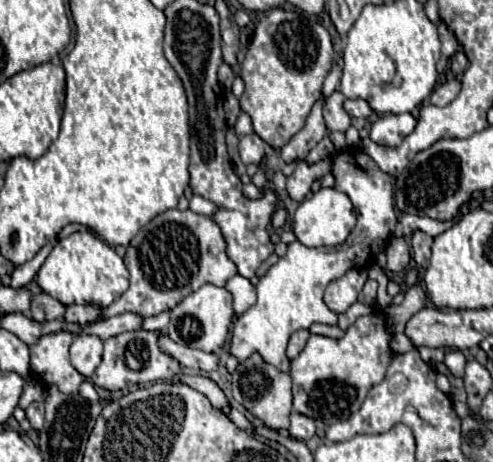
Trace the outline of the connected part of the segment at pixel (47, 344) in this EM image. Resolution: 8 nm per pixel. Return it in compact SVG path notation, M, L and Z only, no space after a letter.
M43 334L33 346L29 346L31 352L31 374L39 378L45 386L57 386L63 394L77 394L81 382L87 382L89 378L81 376L69 362L69 356L65 356L65 342L71 342L71 334Z

